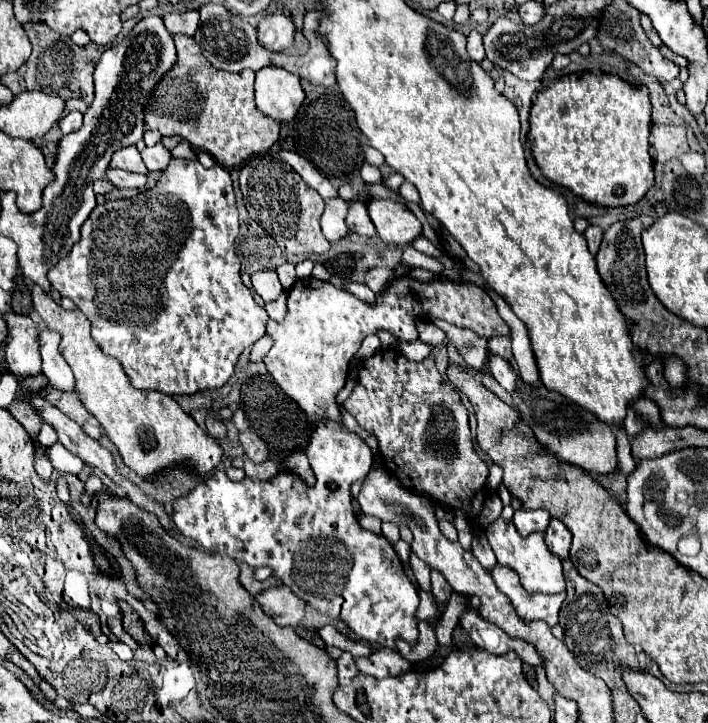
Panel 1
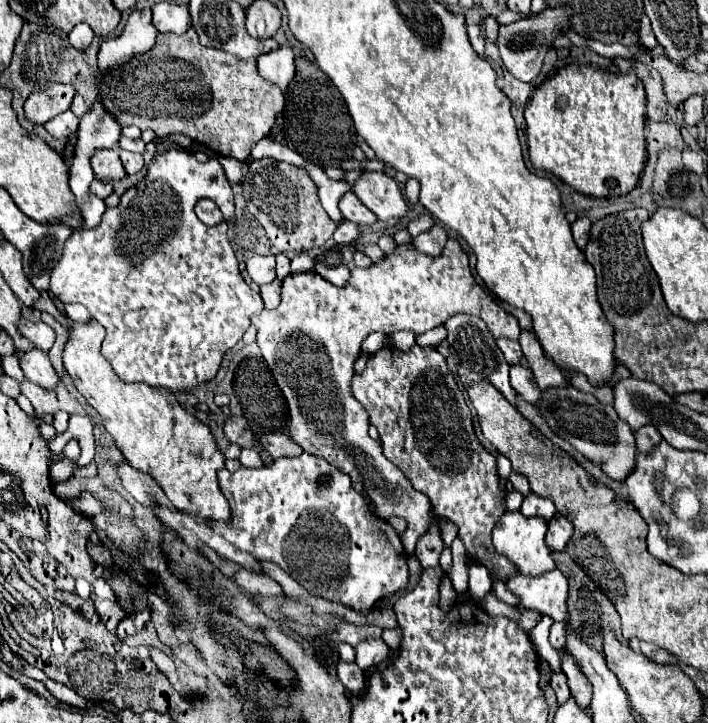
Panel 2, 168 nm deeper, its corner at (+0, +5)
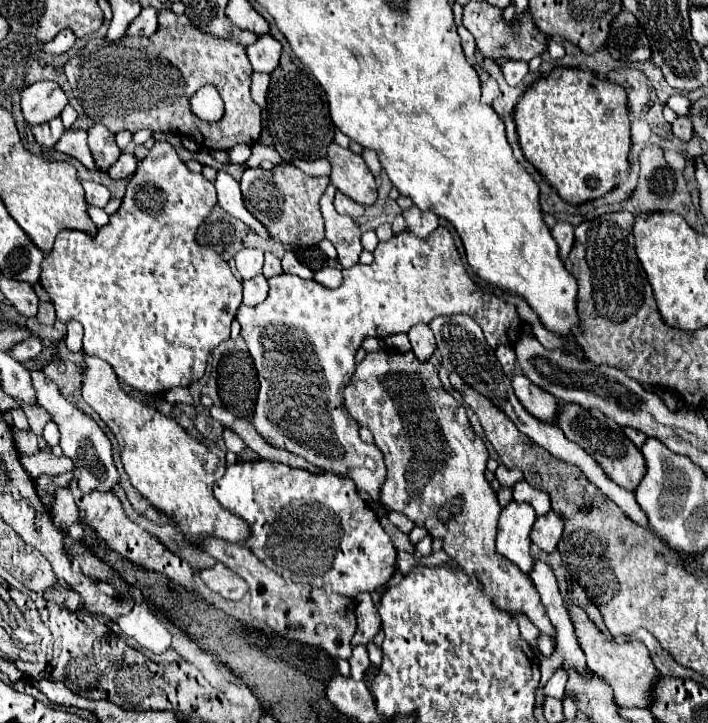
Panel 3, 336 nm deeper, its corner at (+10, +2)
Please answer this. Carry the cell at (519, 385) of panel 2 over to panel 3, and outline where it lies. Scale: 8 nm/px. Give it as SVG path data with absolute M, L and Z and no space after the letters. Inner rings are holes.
M523 374L513 376L513 388L515 388L519 402L525 406L525 410L529 414L533 414L535 418L545 420L545 422L555 422L555 418L559 414L559 408L557 408L559 400L555 396L541 390L539 386L535 386Z

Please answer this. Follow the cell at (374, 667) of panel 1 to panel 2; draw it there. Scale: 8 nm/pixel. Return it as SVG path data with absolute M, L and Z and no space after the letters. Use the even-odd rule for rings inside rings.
M371 639L371 641L361 641L355 647L355 663L367 671L371 667L377 667L379 663L383 663L389 657L391 649L383 639Z

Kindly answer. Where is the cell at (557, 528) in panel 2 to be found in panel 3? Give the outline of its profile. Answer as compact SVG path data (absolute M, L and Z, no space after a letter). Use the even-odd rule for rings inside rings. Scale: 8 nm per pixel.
M551 510L545 516L539 516L531 530L531 542L543 550L553 552L557 548L557 542L563 534L563 518L557 518L557 514Z

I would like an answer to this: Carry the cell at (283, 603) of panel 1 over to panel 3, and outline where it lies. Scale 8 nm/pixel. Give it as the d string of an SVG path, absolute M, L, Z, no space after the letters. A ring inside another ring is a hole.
M217 562L213 568L199 570L199 574L209 590L221 594L227 600L241 600L249 592L249 586L245 584L245 580L241 580L233 570L229 570L221 562Z

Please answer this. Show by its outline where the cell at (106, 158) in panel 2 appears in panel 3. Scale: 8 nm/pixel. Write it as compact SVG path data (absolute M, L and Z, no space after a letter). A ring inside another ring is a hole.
M67 130L55 144L55 150L77 158L85 168L89 170L97 170L95 160L91 156L91 150L87 146L87 132L85 130Z

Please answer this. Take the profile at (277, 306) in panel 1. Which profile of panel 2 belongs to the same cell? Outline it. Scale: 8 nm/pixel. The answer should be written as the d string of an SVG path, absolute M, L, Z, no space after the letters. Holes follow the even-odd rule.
M275 279L271 285L261 287L261 297L265 301L265 309L275 309L279 305L279 291L281 291L281 281Z

